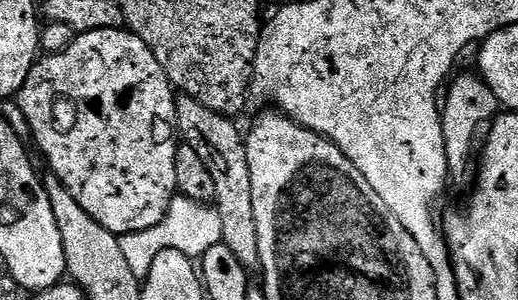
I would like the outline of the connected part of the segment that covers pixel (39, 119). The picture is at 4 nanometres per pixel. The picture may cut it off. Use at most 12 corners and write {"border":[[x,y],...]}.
{"border":[[126,28],[16,95],[49,173],[121,236],[176,197],[176,91]]}

